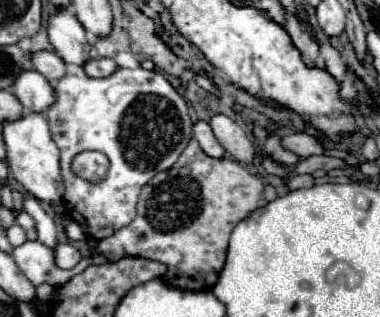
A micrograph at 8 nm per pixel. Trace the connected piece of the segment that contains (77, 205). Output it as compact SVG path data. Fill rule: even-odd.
M118 68L110 78L64 76L56 84L56 102L44 112L44 118L48 120L52 138L60 148L60 168L66 184L64 204L68 206L70 216L82 226L86 236L96 240L112 236L116 230L134 220L142 186L148 184L148 180L158 172L168 170L192 138L192 118L188 114L186 100L170 86L170 82L160 72L148 72L144 68ZM82 150L100 150L110 160L108 176L98 186L74 176L74 172L70 170L72 158Z

